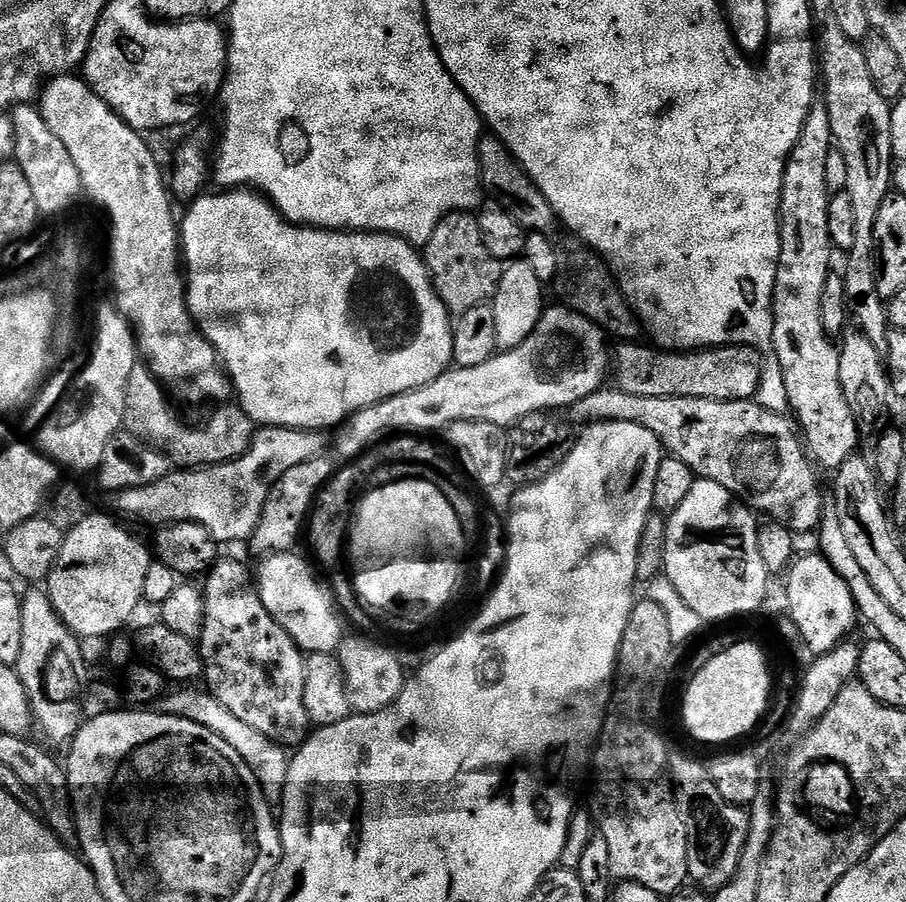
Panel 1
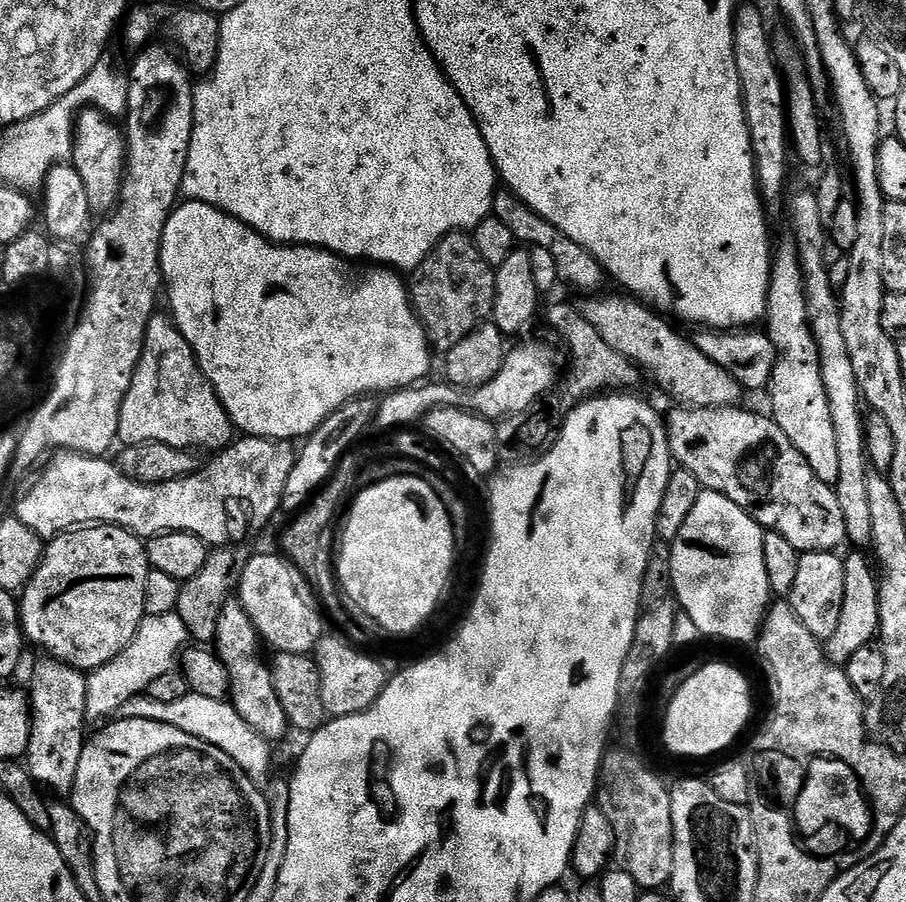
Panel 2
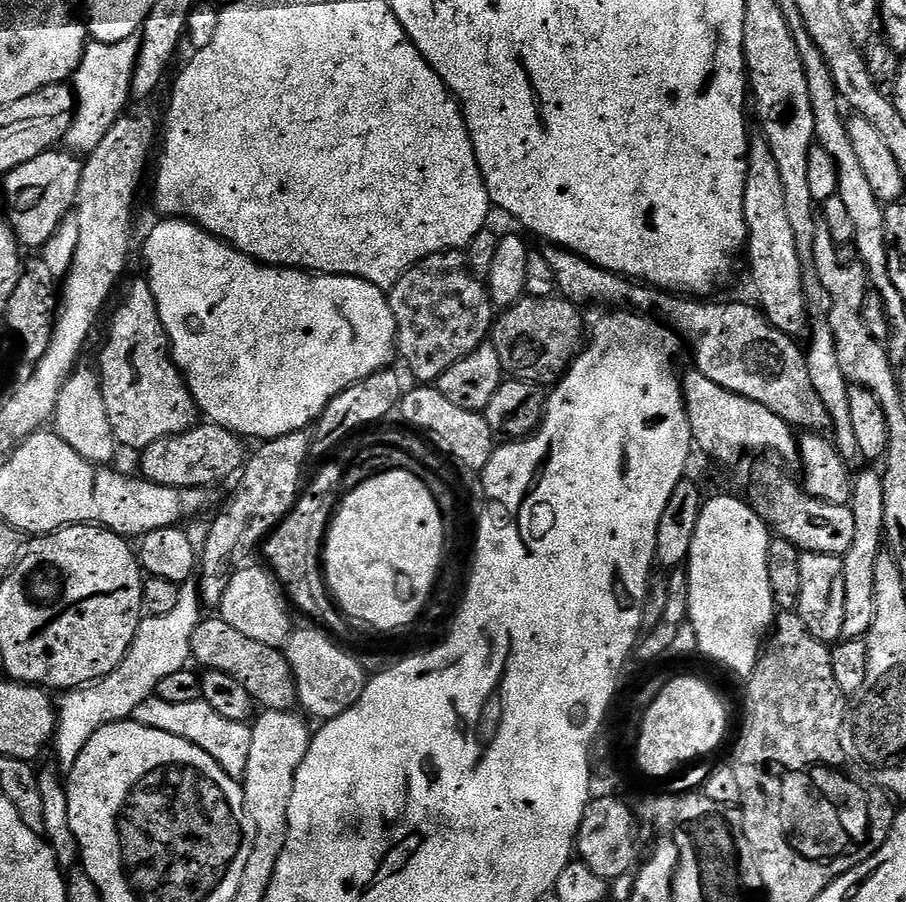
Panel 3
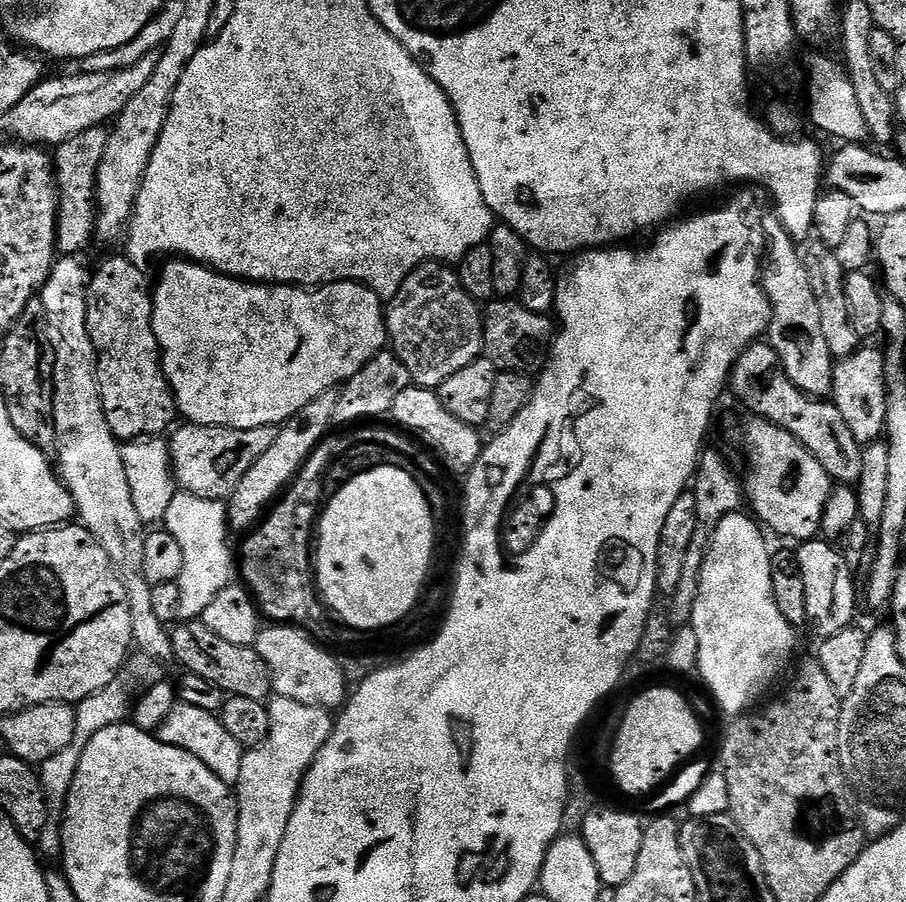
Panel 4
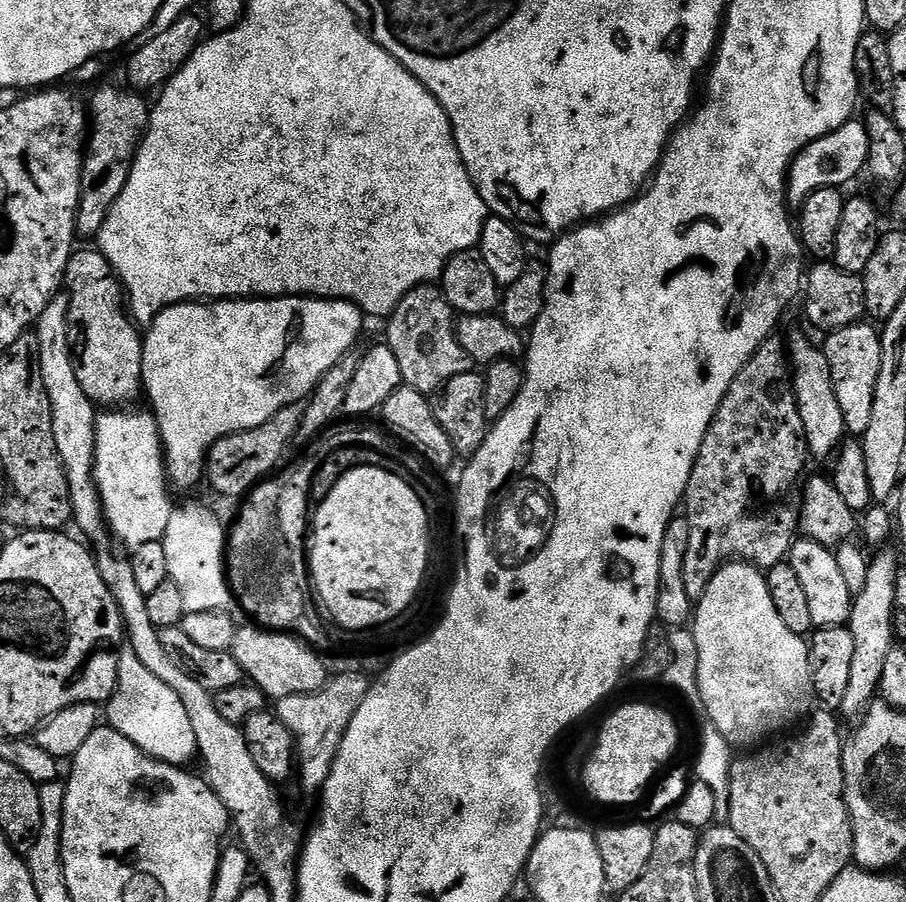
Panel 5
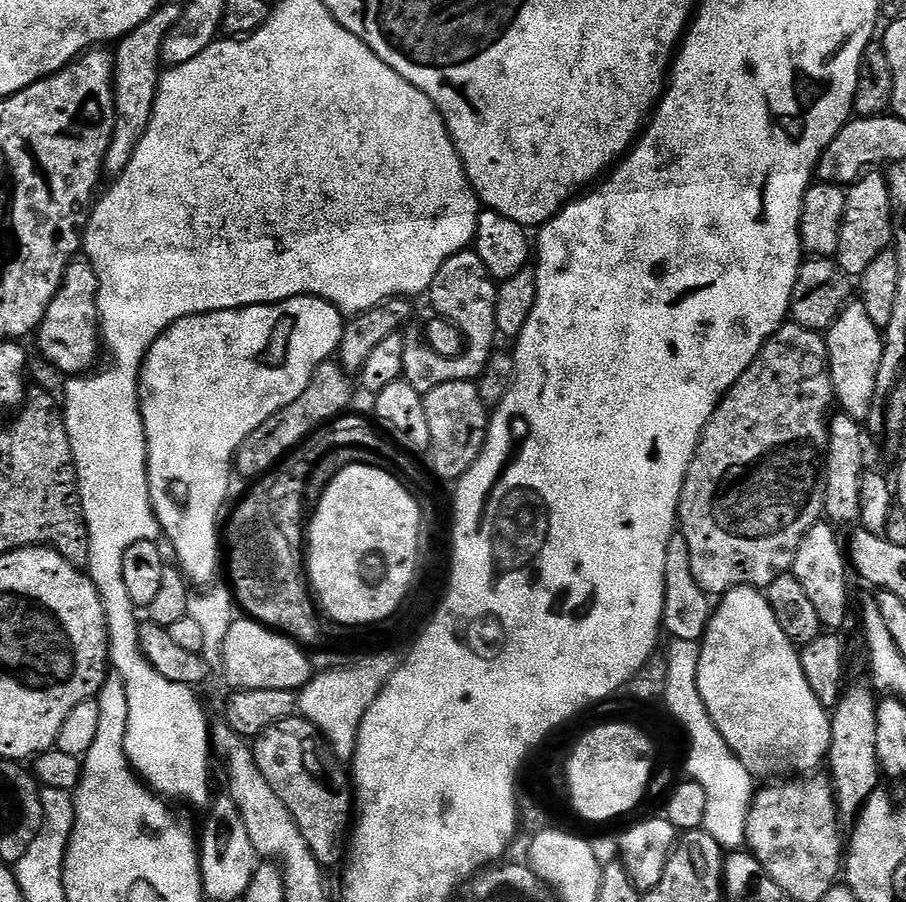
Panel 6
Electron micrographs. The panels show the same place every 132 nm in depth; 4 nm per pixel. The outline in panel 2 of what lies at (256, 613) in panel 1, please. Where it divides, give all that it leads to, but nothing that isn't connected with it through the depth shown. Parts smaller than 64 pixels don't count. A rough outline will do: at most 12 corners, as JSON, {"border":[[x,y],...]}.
{"border":[[244,607],[218,618],[230,703],[264,740],[290,732]]}

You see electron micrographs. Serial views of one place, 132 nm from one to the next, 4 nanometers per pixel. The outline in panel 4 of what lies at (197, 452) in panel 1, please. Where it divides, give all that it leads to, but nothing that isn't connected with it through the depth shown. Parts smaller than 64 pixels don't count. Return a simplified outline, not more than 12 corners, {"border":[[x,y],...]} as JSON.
{"border":[[127,255],[88,281],[102,410],[121,442],[177,419],[152,325]]}

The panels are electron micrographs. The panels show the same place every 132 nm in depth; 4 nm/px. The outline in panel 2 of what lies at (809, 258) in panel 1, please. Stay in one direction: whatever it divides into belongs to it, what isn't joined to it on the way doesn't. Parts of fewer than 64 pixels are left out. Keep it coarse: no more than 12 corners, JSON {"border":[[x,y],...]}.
{"border":[[792,238],[774,248],[770,415],[822,482],[838,442]]}

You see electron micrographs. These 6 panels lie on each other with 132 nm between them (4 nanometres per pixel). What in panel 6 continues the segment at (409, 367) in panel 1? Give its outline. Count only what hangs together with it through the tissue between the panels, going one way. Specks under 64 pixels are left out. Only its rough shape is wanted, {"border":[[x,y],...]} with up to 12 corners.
{"border":[[317,296],[187,316],[140,370],[150,502],[222,568],[236,451],[320,364]]}

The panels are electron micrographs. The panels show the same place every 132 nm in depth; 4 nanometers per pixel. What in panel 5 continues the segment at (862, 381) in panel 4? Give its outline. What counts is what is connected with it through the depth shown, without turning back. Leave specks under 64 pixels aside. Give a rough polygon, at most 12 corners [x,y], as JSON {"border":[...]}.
{"border":[[861,322],[827,333],[844,430],[864,437],[882,370],[880,334]]}

